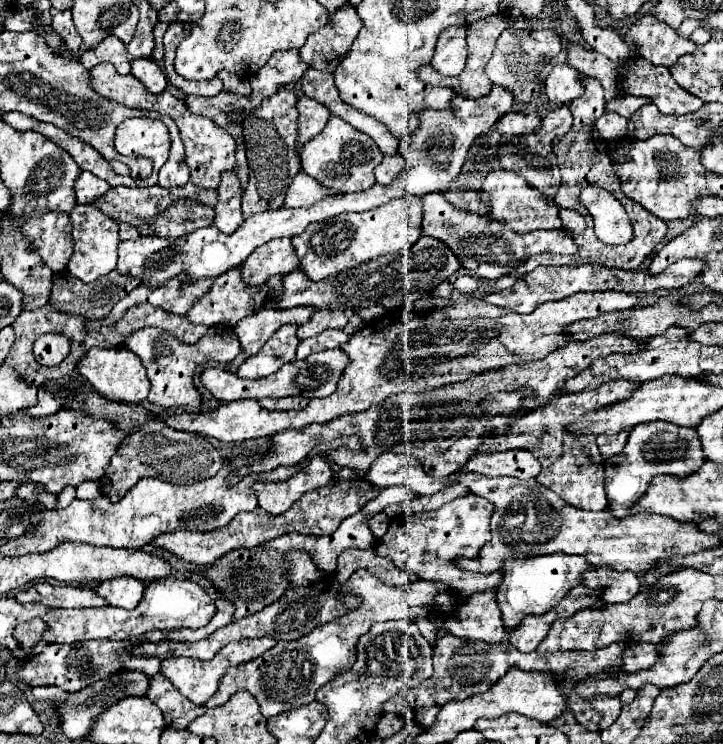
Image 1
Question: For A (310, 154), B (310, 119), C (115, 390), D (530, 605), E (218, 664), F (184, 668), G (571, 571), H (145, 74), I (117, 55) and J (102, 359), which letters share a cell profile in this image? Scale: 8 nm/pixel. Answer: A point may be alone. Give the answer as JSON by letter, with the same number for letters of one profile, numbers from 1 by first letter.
{"A":1,"B":2,"C":3,"D":4,"E":5,"F":5,"G":4,"H":6,"I":7,"J":3}

